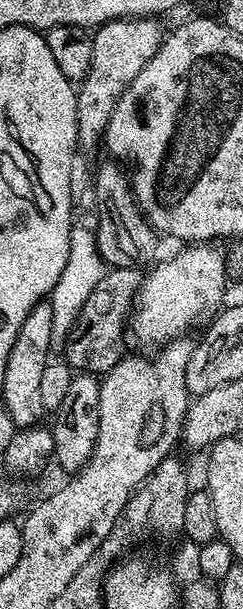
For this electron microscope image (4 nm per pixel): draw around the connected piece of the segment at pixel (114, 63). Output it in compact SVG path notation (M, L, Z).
M157 17L121 18L106 22L93 31L92 64L86 78L77 87L76 93L76 132L78 133L78 150L99 149L105 139L108 120L120 100L120 96L140 76L140 68L162 47L164 29Z

